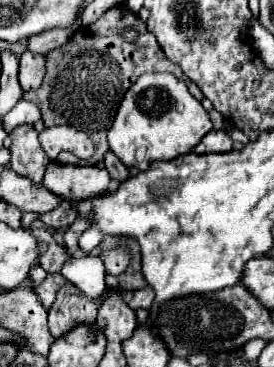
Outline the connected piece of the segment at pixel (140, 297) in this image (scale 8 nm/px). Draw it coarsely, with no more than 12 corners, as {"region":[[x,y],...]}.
{"region":[[149,286],[135,290],[129,302],[131,310],[151,310]]}

